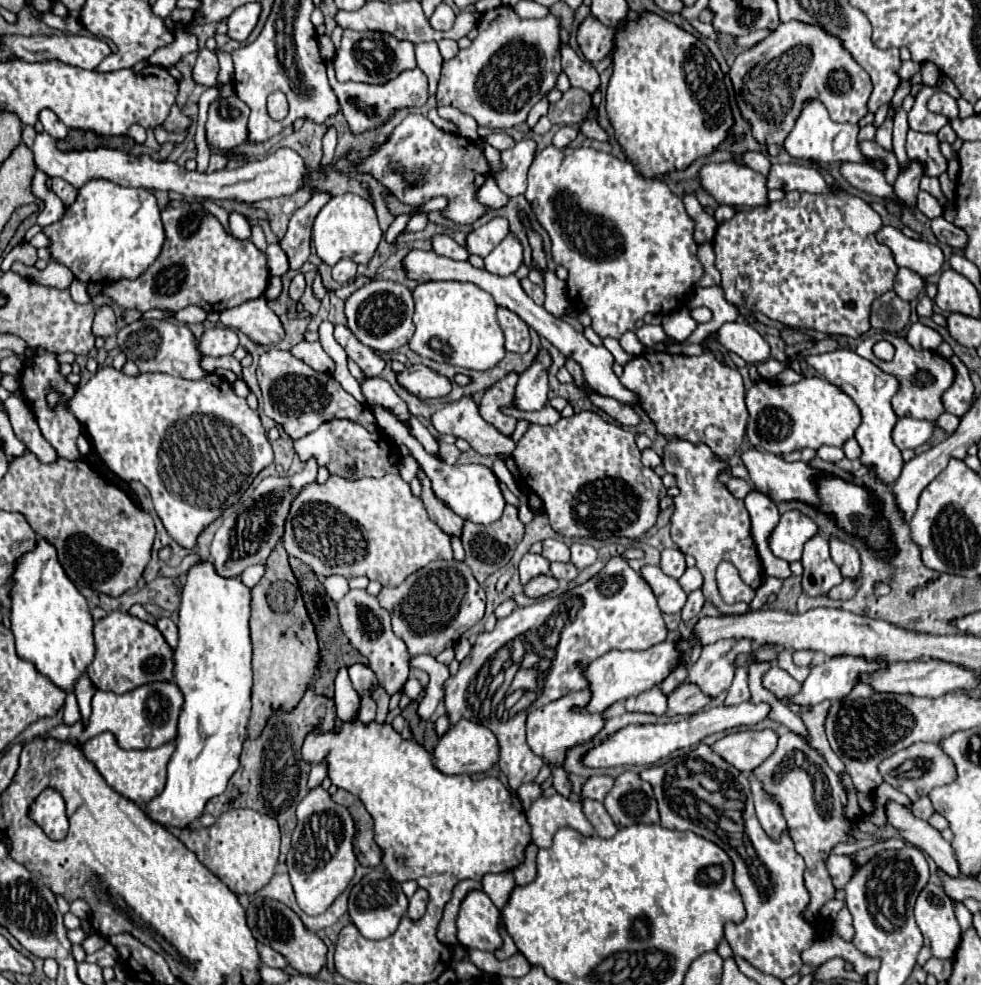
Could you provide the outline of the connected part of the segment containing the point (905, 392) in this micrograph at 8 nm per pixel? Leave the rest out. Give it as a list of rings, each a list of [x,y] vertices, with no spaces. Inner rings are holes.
[[[878,331],[878,333],[866,337],[856,347],[856,353],[860,357],[872,361],[884,373],[894,375],[898,379],[898,393],[892,397],[892,409],[894,409],[894,413],[898,417],[914,417],[914,419],[924,419],[924,421],[930,421],[930,423],[938,421],[938,417],[944,413],[944,405],[942,405],[940,397],[954,381],[954,369],[944,357],[940,357],[940,355],[936,355],[932,351],[916,351],[916,349],[912,349],[908,345],[908,341],[902,335],[886,333],[886,331]],[[880,339],[886,339],[896,347],[896,355],[894,355],[892,361],[882,361],[872,353],[872,345],[876,341],[880,341]]]

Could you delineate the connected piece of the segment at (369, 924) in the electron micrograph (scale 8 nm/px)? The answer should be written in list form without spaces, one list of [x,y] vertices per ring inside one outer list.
[[[372,869],[368,875],[364,875],[362,881],[352,887],[348,899],[350,919],[366,939],[386,939],[388,935],[392,935],[406,909],[408,897],[404,895],[400,883],[382,869]]]

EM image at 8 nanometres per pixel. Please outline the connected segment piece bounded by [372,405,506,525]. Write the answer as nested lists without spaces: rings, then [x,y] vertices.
[[[374,405],[372,413],[378,421],[378,427],[396,445],[404,443],[410,449],[410,455],[422,465],[424,473],[430,477],[436,497],[440,497],[448,507],[452,507],[462,519],[468,519],[468,521],[480,523],[480,525],[490,525],[496,519],[502,517],[506,501],[504,501],[504,495],[502,495],[502,489],[500,489],[500,479],[494,475],[494,471],[490,467],[486,467],[486,465],[448,465],[444,461],[438,461],[432,455],[428,455],[422,449],[422,445],[408,433],[408,429],[392,413],[388,413],[382,405]]]

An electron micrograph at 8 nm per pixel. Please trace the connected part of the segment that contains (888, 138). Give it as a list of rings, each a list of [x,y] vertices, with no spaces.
[[[884,121],[884,125],[876,131],[874,141],[884,149],[892,149],[892,121]]]

